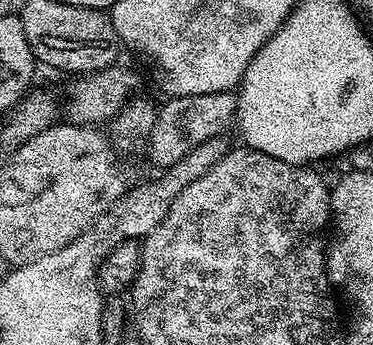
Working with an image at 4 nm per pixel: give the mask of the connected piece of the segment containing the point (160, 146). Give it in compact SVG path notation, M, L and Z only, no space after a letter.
M207 92L203 96L176 96L168 99L166 106L162 105L157 112L155 128L151 128L151 136L147 147L147 155L157 168L171 164L179 164L191 148L199 148L212 138L220 138L225 129L234 125L237 116L237 95L233 92Z

